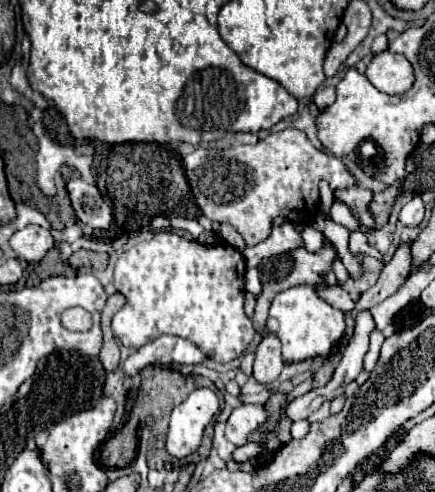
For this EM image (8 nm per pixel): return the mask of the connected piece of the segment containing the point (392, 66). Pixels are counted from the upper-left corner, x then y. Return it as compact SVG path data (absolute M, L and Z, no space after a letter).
M391 51L373 55L365 75L379 91L389 95L403 95L415 81L415 73L407 57Z

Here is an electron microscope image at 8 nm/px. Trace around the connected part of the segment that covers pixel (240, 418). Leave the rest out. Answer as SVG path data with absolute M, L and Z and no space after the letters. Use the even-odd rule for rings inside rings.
M241 405L237 407L225 423L225 437L233 445L245 445L247 435L255 431L267 419L267 411L263 405Z

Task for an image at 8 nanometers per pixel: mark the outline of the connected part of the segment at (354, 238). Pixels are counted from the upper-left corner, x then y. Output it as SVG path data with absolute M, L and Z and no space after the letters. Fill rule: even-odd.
M353 231L353 233L351 233L351 237L349 237L349 251L351 251L351 253L367 253L367 255L379 259L379 261L383 259L383 255L381 255L375 247L371 247L371 245L367 243L367 237L365 237L361 231Z

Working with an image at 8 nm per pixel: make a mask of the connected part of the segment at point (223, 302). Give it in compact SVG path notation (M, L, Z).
M159 231L151 241L137 243L129 251L121 253L115 271L113 285L127 297L127 303L113 317L113 333L129 349L139 349L161 335L179 335L195 343L209 359L217 363L229 363L245 353L255 337L251 319L243 311L245 299L245 259L241 251L227 243L201 245L199 241L187 241L171 231Z

